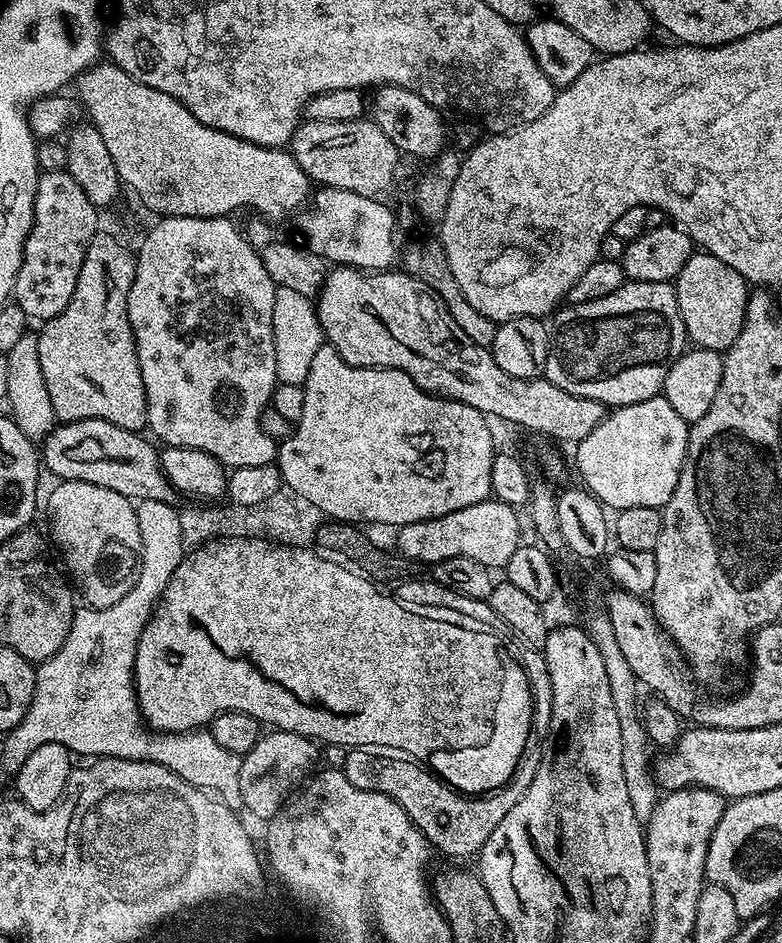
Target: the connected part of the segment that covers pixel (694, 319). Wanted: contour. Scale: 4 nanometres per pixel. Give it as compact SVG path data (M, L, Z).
M696 250L686 262L686 266L682 266L682 270L676 275L674 287L687 339L695 347L709 348L723 354L730 346L734 346L738 334L742 334L742 326L746 319L746 302L750 291L748 281L742 278L742 274L738 274L738 270L726 266L726 262L714 258L709 252Z

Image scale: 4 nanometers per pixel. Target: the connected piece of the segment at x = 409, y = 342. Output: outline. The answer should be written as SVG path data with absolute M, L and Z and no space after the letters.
M336 266L324 277L320 295L315 301L320 328L324 332L325 341L332 344L337 354L346 362L350 362L350 366L402 370L410 374L412 381L431 396L442 396L445 400L460 400L466 406L474 406L474 410L479 412L493 412L500 420L521 424L528 432L537 432L538 435L549 436L552 440L565 440L569 446L579 444L582 438L586 438L586 434L590 434L590 430L594 430L594 426L603 422L606 406L602 402L570 394L570 390L562 390L562 386L554 386L554 382L543 378L514 378L514 374L506 374L506 370L496 365L491 348L483 348L471 342L436 344L427 318L420 313L421 281L407 271L396 271L385 270L365 274L358 268Z

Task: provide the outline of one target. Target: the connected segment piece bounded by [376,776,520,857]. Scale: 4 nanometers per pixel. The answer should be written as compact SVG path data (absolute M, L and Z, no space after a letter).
M424 776L424 786L384 786L382 780L380 782L376 780L376 792L394 798L394 802L398 802L398 806L402 806L402 810L406 810L406 814L412 819L414 826L418 826L418 830L428 839L429 845L437 853L445 852L448 856L475 857L479 853L490 838L490 834L494 834L494 826L498 826L498 822L502 822L502 818L506 818L506 814L510 814L510 810L520 800L520 792L516 790L511 792L510 789L511 787L505 786L480 795L474 800L460 800L460 796L452 796L452 792L444 792L444 788L436 788L436 783L432 784L432 780L428 780L428 776Z

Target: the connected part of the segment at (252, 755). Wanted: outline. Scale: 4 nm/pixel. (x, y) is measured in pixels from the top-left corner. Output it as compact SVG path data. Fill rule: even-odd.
M279 730L265 731L249 753L243 755L240 762L239 796L241 807L262 820L269 820L276 816L283 808L287 798L309 777L310 768L318 758L317 748L319 748L317 741L309 740L302 734Z

